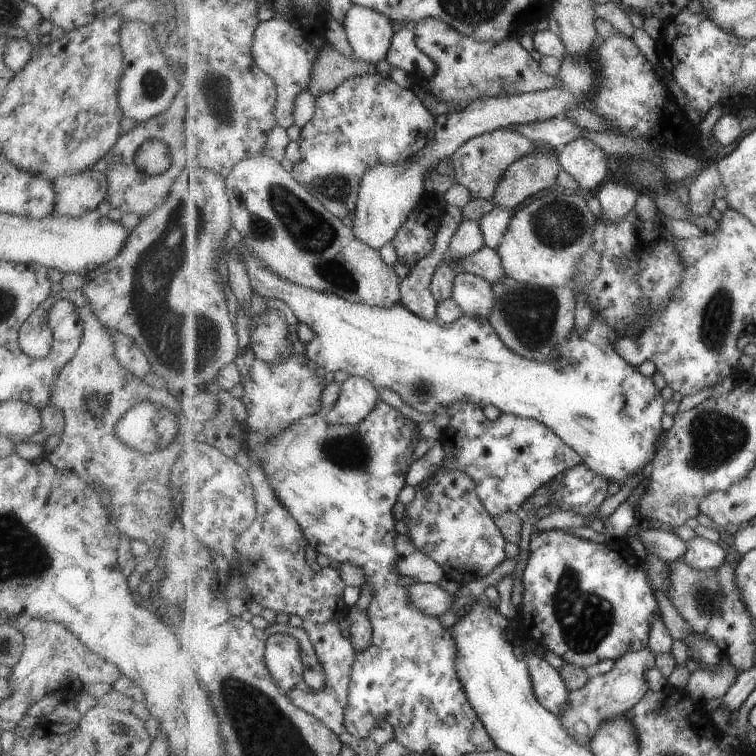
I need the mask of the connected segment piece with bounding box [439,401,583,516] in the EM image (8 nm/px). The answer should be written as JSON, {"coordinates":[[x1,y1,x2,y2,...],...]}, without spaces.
{"coordinates":[[461,401,453,404,447,413,451,420,439,438,445,450,443,467,466,472,473,478,481,502,493,516,505,512,519,514,523,504,539,488,557,474,583,463,582,456,572,446,538,420,502,413,491,421,482,406]]}

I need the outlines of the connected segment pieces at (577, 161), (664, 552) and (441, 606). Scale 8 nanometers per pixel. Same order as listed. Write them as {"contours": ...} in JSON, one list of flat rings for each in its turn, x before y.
{"contours":[[[585,136,561,148,559,158,563,169,587,190,597,190,610,174,611,162,607,152]],[[646,528,634,536,641,541,647,555,653,553,669,563,683,558,687,550,687,543,667,530]],[[414,583,409,589,412,605,429,616,441,616,451,610,451,596,435,583]]]}

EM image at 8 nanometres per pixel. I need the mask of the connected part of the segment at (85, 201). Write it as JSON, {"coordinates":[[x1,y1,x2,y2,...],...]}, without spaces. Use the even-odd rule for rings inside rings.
{"coordinates":[[89,169,71,176,57,177,52,182,52,187,56,199,54,212,51,214,78,217,85,211,96,210,98,204,106,198,108,184,104,173]]}

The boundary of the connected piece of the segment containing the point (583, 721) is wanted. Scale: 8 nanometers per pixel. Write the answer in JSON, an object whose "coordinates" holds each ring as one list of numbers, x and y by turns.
{"coordinates":[[650,646,628,652,615,661,610,671,599,673,591,677,583,688,572,690,568,696,567,706,558,714,568,733,584,747,591,748,594,736,605,721,624,715,647,694,647,670,656,666,657,657,658,654]]}

